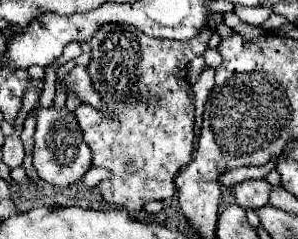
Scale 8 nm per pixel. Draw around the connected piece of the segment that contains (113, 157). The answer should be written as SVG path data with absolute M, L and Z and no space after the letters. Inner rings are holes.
M106 24L90 42L80 44L82 52L90 54L88 74L110 114L104 116L86 104L76 108L84 142L92 150L92 164L112 172L112 180L98 186L106 202L140 210L150 200L170 200L174 196L174 178L192 160L194 150L192 92L188 80L180 80L178 72L194 56L204 54L212 34L212 28L206 26L192 40L172 42L150 38L134 26Z

